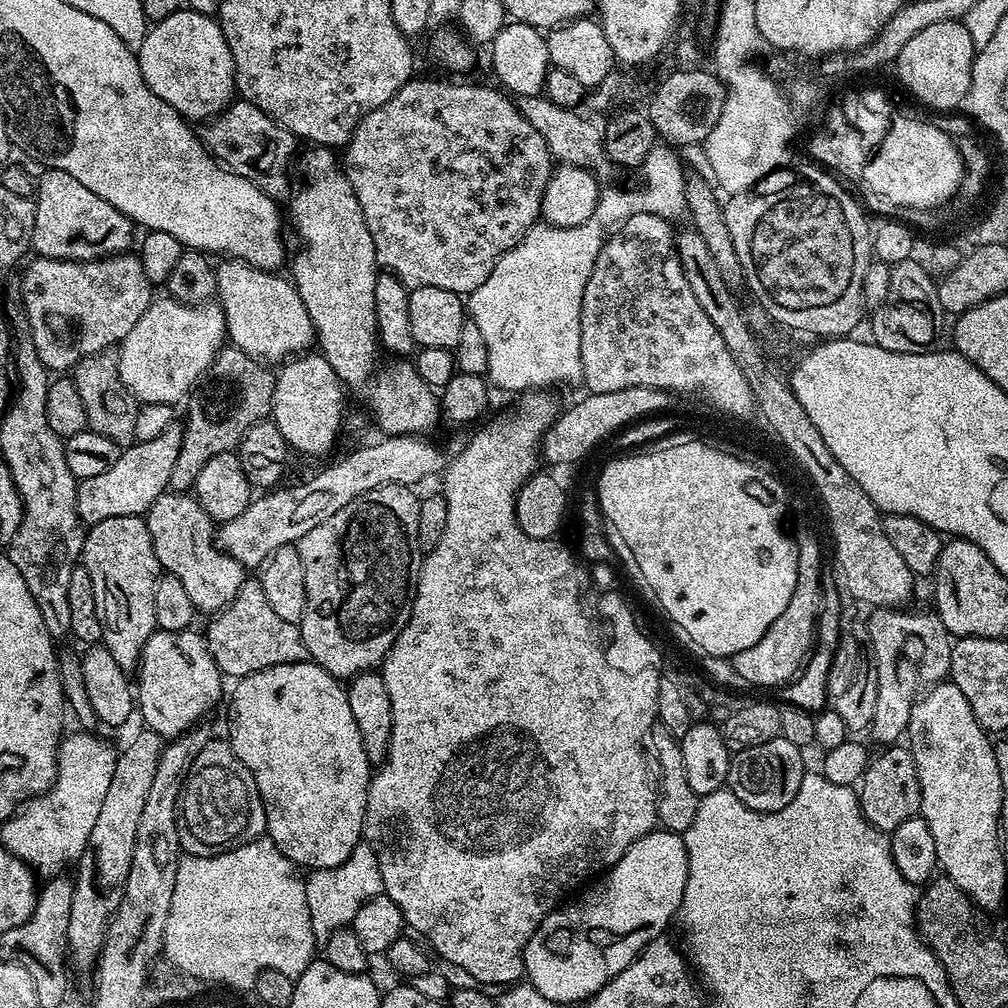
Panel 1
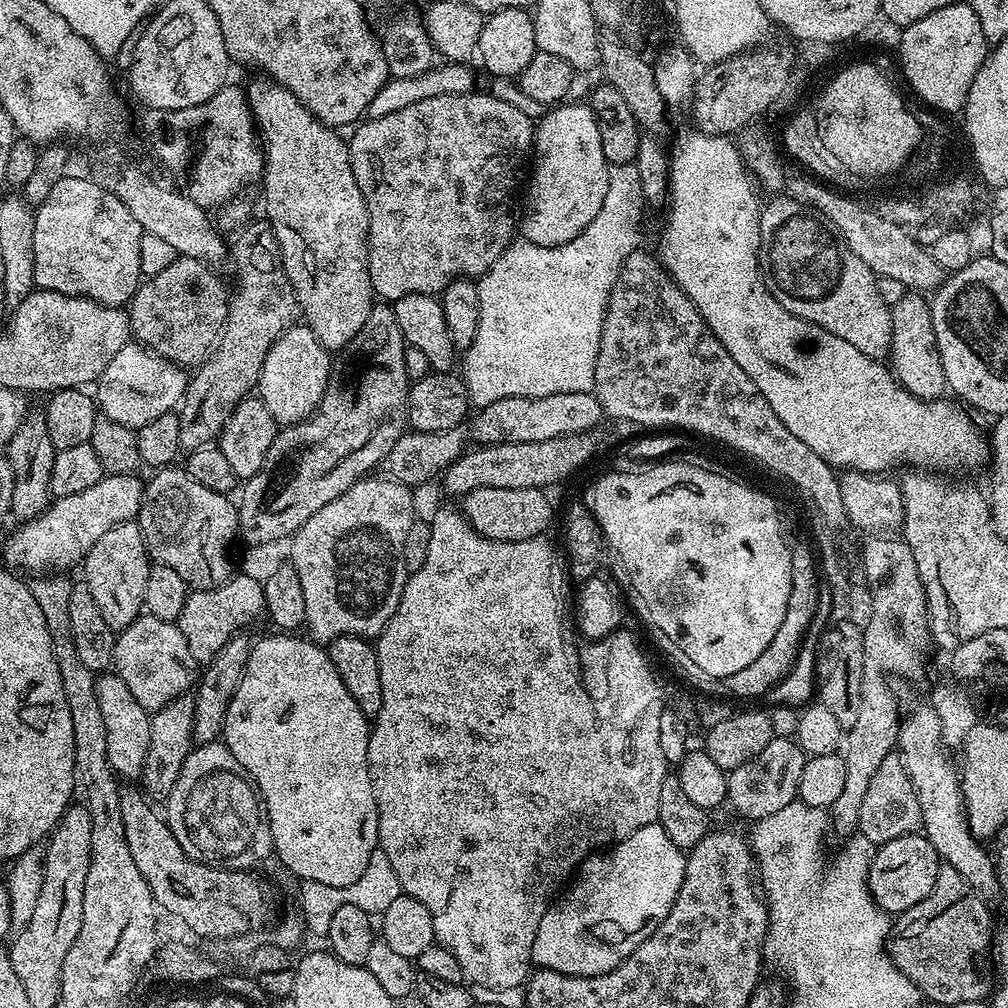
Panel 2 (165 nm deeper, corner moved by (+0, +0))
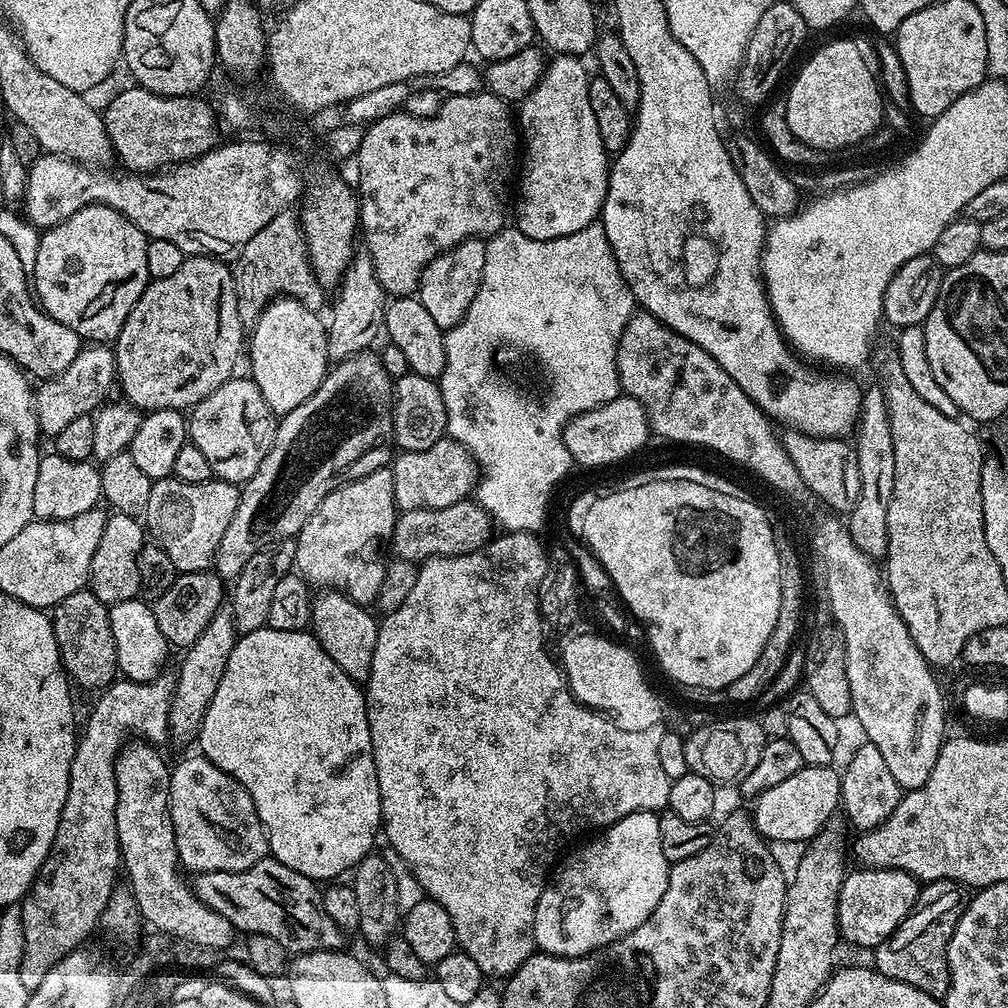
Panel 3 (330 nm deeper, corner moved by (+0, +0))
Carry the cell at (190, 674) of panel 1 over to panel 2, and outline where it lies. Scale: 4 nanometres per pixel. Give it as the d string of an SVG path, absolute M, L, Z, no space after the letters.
M147 614L119 629L112 648L112 663L115 675L120 676L130 694L134 694L134 702L149 714L185 695L198 680L198 665L194 654L190 654L190 646L186 646L186 638L182 638L179 623L162 622L162 618Z

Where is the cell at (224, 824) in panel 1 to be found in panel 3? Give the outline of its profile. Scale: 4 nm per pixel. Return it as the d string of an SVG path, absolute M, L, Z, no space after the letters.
M195 755L189 760L182 761L180 765L175 765L170 778L168 809L174 822L176 849L180 855L181 865L189 873L192 871L192 874L250 870L259 860L269 855L268 836L264 833L254 802L247 790L234 777L205 760L203 755Z

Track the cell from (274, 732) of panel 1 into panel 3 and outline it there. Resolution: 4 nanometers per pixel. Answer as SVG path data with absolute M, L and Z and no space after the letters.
M267 626L254 630L253 632L243 633L237 639L234 650L230 650L230 658L226 658L226 671L222 673L222 682L218 682L218 690L214 690L214 698L210 698L210 706L206 710L206 718L202 718L202 726L200 727L200 735L198 737L199 751L202 753L205 760L210 761L214 766L221 768L226 774L230 774L241 784L244 789L250 794L250 798L256 807L258 818L264 827L264 833L268 836L268 850L271 859L282 862L282 866L290 866L290 870L298 870L298 874L306 874L306 878L315 880L317 882L332 882L340 876L343 872L351 873L357 864L360 864L369 853L377 846L376 836L378 840L378 833L382 828L382 817L380 814L380 791L378 790L378 778L376 777L376 767L374 766L374 754L372 753L372 739L370 738L370 722L368 721L368 702L366 699L366 692L357 681L349 678L345 672L338 670L338 662L334 662L334 658L330 658L330 654L326 654L326 650L322 650L322 646L316 641L316 637L312 635L311 631L305 630L302 632L295 632L294 630L274 630Z

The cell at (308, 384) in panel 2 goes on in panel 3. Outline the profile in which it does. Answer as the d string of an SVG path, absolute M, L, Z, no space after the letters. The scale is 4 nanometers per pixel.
M281 298L272 301L258 318L250 332L250 379L262 390L262 398L270 410L283 414L302 406L324 381L330 367L328 359L328 334L325 321L319 320L313 309L302 302Z

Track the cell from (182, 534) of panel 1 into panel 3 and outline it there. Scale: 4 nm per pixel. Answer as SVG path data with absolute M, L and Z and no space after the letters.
M173 475L167 476L165 480L153 480L146 513L147 535L160 544L166 554L170 554L170 562L174 562L177 573L207 572L213 567L216 551L226 534L226 526L230 526L234 518L234 510L238 510L239 501L240 488L229 480L213 478L201 484L187 484Z

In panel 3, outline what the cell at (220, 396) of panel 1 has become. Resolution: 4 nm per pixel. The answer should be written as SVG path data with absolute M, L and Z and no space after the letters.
M292 210L278 214L278 218L266 222L266 226L262 226L262 230L258 230L258 234L254 234L250 242L246 242L244 249L235 257L232 277L238 298L238 318L242 318L245 326L255 326L266 306L274 300L297 300L302 302L302 306L320 310L326 296L326 289L312 273L304 230L297 213Z

